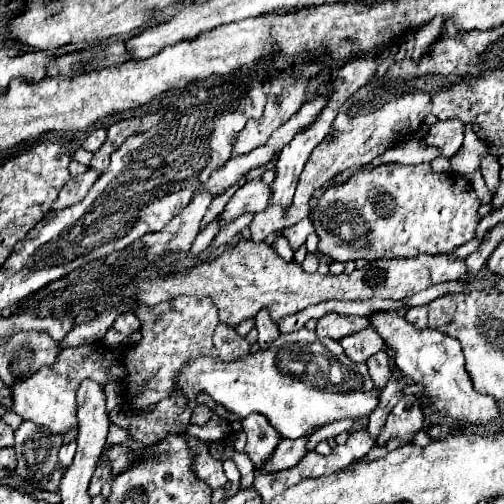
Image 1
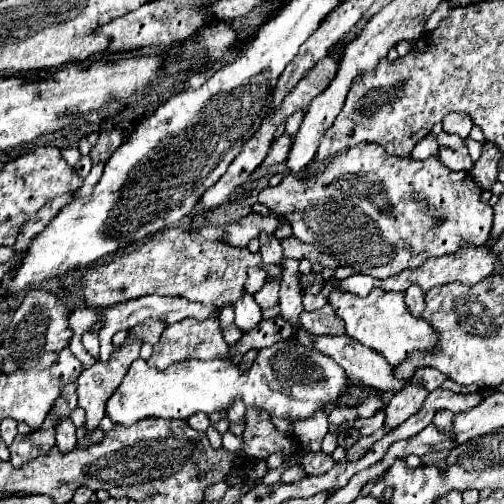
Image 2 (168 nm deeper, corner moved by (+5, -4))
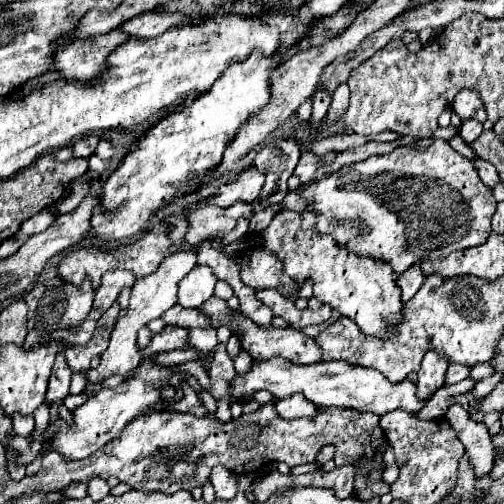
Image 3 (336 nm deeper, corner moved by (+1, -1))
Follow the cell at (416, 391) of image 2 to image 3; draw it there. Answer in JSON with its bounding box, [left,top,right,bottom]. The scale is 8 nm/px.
[417,352,447,400]

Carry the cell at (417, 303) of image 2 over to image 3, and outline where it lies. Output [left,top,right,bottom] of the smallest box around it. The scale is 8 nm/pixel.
[397,266,423,302]

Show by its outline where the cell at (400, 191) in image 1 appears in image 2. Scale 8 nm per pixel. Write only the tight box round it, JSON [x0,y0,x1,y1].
[259,143,493,279]

